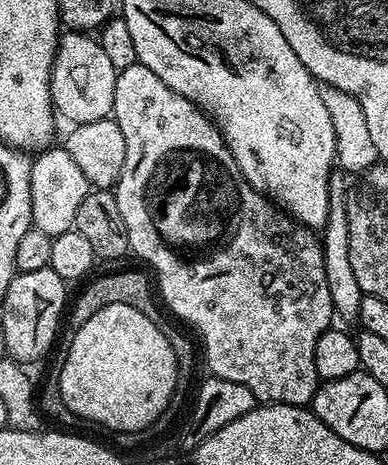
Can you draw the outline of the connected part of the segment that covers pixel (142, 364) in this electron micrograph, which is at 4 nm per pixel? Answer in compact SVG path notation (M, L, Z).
M105 306L105 310L97 310L77 334L73 334L73 342L62 357L57 377L60 380L61 398L68 407L70 415L83 420L92 420L112 433L121 431L140 431L150 427L169 406L173 394L179 367L175 361L175 351L169 342L166 331L160 325L145 318L141 310L133 310L133 306Z

